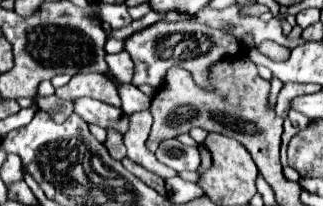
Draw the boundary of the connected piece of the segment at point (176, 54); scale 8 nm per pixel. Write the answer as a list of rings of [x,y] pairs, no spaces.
[[[166,20],[130,36],[126,40],[126,50],[130,52],[130,56],[136,64],[134,86],[150,84],[154,88],[162,86],[170,66],[180,66],[180,68],[192,72],[192,78],[200,88],[210,88],[210,78],[208,78],[210,76],[210,66],[214,66],[222,58],[238,56],[238,54],[244,52],[242,46],[240,46],[240,40],[232,34],[210,28],[206,24],[166,22]]]

